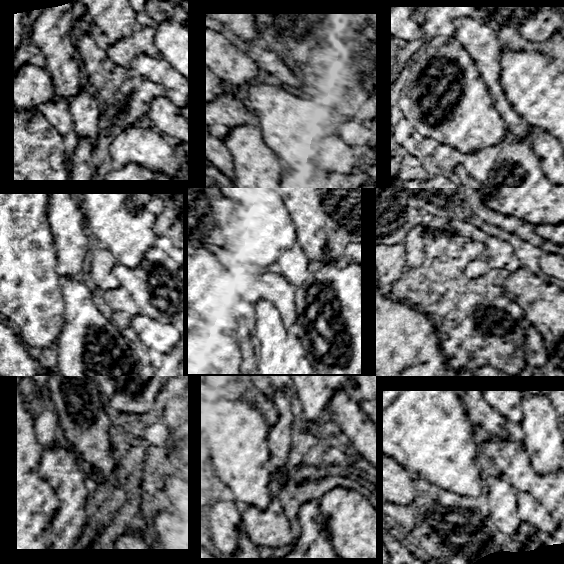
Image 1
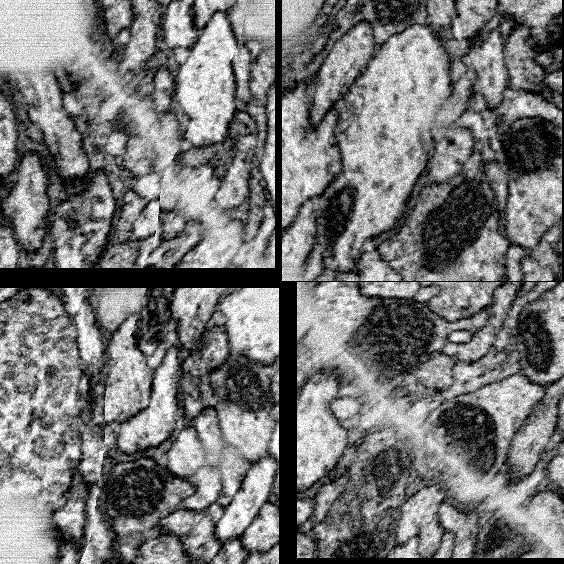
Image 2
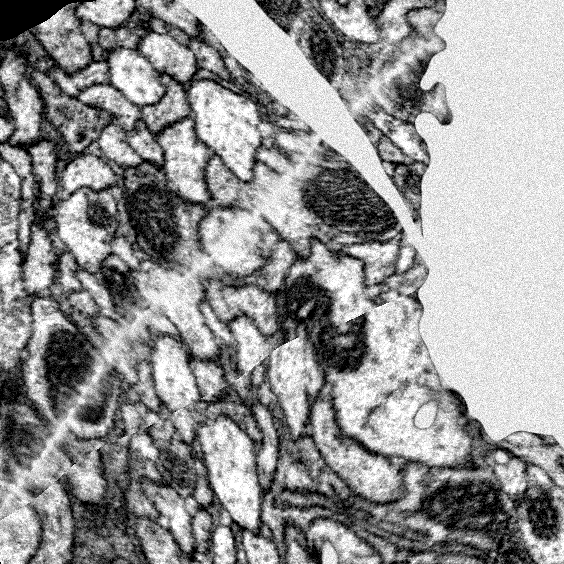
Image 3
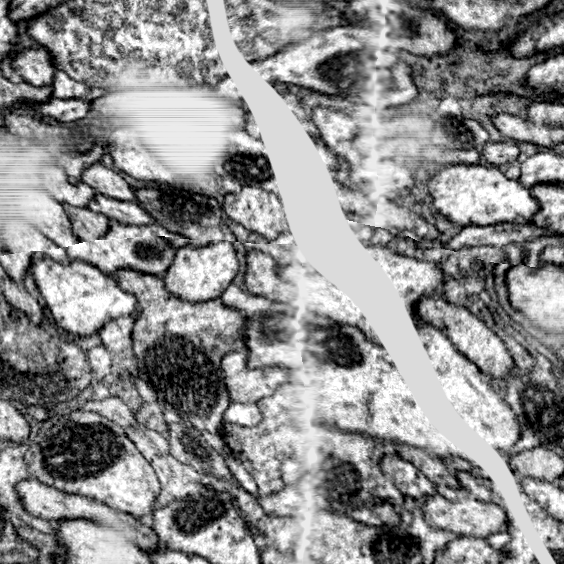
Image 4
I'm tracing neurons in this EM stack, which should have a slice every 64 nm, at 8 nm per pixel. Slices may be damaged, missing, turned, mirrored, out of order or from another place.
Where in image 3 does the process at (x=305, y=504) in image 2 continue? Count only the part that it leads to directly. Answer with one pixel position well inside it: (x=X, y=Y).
(x=166, y=55)

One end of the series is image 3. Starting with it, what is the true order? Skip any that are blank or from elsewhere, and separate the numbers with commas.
3, 1, 4, 2

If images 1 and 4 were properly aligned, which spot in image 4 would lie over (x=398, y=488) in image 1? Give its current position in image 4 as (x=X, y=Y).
(x=487, y=356)

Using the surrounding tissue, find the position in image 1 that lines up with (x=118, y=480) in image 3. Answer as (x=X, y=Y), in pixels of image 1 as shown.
(x=130, y=467)

